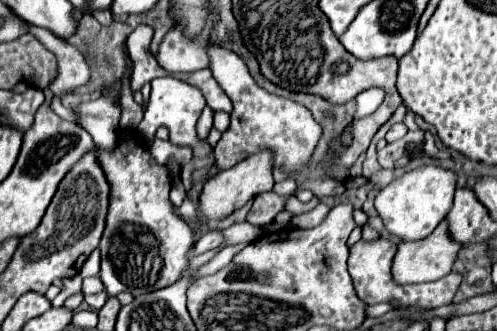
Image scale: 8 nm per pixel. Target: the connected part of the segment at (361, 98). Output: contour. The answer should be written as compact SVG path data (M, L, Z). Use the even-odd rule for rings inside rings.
M371 88L360 93L356 98L354 119L360 119L376 111L384 101L385 92L381 88Z

